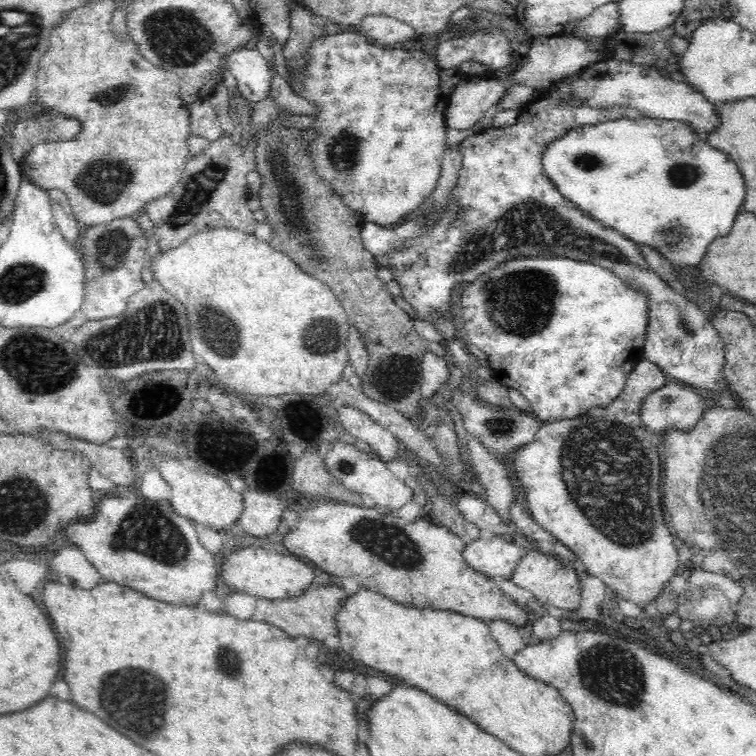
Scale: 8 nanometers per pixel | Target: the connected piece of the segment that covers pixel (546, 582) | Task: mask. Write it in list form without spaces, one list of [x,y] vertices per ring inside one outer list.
[[[529,547],[524,551],[511,579],[516,586],[532,593],[537,601],[545,606],[552,604],[556,608],[571,611],[575,611],[580,606],[581,584],[576,570],[555,554],[543,553],[535,547]]]

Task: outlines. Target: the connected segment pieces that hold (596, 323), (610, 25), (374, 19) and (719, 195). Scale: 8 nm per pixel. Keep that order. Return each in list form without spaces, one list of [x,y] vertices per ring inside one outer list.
[[[514,258],[502,262],[496,270],[481,274],[474,282],[469,282],[462,292],[461,305],[462,320],[464,320],[462,338],[470,339],[473,346],[477,346],[487,354],[487,366],[492,370],[492,376],[504,386],[518,390],[530,402],[528,411],[538,421],[560,422],[560,420],[576,418],[592,408],[608,406],[624,390],[630,371],[634,370],[634,366],[643,359],[643,346],[649,323],[646,295],[626,285],[610,269],[594,266],[594,263],[580,262],[571,258]]]
[[[608,2],[600,6],[594,13],[583,21],[578,23],[578,28],[572,33],[574,37],[583,39],[590,38],[604,38],[608,37],[610,30],[615,30],[619,24],[618,2]]]
[[[383,14],[366,15],[360,21],[360,35],[372,38],[375,45],[397,46],[416,35],[414,28],[397,18]]]
[[[643,116],[636,119],[622,118],[598,124],[576,126],[572,130],[568,130],[566,134],[562,134],[558,140],[554,140],[546,146],[546,150],[542,154],[542,168],[546,176],[550,177],[550,180],[556,185],[556,189],[566,199],[578,206],[580,210],[592,216],[592,218],[600,220],[604,226],[622,233],[627,239],[641,246],[649,245],[659,250],[667,258],[671,257],[675,262],[681,261],[684,268],[686,266],[697,266],[702,262],[703,256],[708,252],[712,241],[716,237],[726,236],[732,230],[736,216],[742,211],[744,198],[746,198],[746,183],[738,165],[726,153],[701,140],[698,133],[688,123],[677,120],[662,120]]]

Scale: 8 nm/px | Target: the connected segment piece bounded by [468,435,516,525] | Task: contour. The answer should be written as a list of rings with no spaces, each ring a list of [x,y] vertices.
[[[469,436],[468,444],[476,480],[483,486],[482,497],[498,513],[502,523],[512,524],[510,504],[516,497],[514,479],[509,478],[505,466],[475,436]]]

